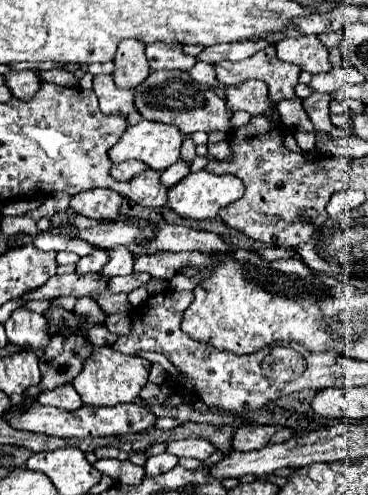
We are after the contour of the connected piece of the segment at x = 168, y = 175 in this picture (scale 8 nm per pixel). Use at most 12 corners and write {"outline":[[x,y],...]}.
{"outline":[[176,161],[160,173],[164,187],[174,187],[190,173],[188,163]]}

